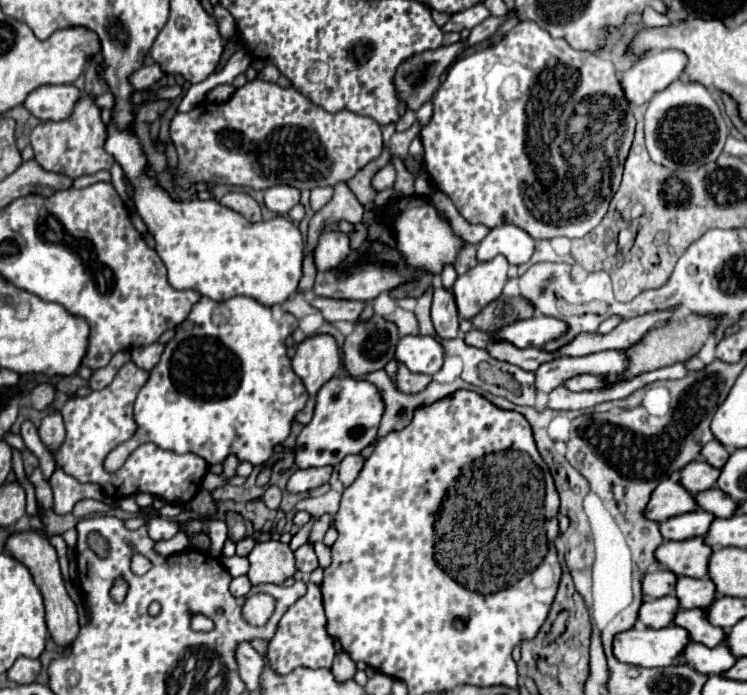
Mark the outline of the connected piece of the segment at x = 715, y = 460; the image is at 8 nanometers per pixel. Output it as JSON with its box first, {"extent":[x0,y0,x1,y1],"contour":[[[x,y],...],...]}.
{"extent":[702,440,730,468],"contour":[[[712,440],[702,448],[702,458],[714,468],[722,468],[722,464],[726,464],[728,456],[730,456],[730,452],[726,450],[726,446],[718,444],[718,440]]]}

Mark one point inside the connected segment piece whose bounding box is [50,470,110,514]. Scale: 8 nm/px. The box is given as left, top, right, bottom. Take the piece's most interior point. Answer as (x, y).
(67, 491)

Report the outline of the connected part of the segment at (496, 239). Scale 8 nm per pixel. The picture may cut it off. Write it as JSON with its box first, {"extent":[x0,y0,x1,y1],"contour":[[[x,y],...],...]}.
{"extent":[478,224,534,264],"contour":[[[512,224],[496,226],[488,232],[488,236],[478,244],[478,260],[486,262],[494,256],[502,254],[510,264],[526,264],[534,252],[534,238],[522,228]]]}

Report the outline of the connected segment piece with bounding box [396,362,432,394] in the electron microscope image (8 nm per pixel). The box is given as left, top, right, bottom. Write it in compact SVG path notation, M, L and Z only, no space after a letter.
M402 362L398 364L398 372L396 372L396 386L400 392L406 392L406 394L416 394L420 390L424 390L428 386L432 378L426 376L426 374L414 374L410 372Z

